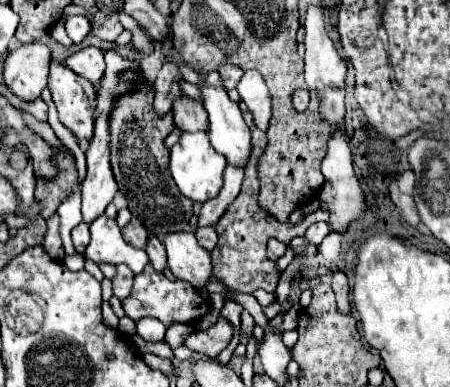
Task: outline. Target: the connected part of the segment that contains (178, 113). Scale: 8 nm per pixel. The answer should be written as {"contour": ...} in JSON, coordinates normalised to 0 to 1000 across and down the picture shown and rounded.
{"contour":[[[396,245],[387,256],[382,297],[400,339],[444,339],[462,328],[462,297],[453,276],[436,256],[422,256],[418,245]]]}

